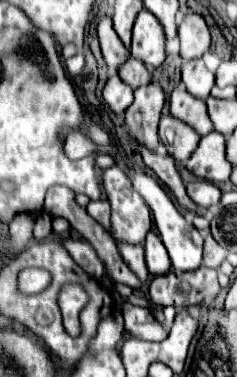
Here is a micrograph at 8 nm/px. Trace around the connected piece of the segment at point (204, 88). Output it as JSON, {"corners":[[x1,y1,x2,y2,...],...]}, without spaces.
{"corners":[[196,58,182,64,182,82,192,96,206,100,214,86,214,74,206,68,202,58]]}

